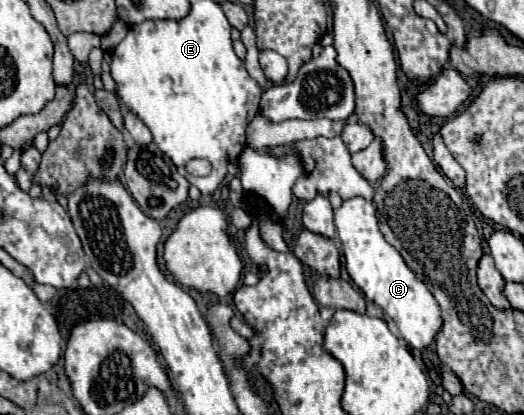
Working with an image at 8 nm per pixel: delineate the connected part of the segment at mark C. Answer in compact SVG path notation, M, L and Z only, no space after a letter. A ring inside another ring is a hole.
M359 196L343 200L341 208L335 208L335 228L343 244L345 268L351 280L363 290L367 298L371 298L393 318L401 336L411 348L423 350L433 344L443 324L441 308L429 288L405 264L403 256L381 236L373 202L367 202Z

